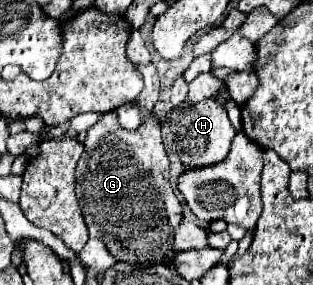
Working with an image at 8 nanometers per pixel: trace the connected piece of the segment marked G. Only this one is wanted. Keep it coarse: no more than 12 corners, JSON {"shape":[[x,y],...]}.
{"shape":[[152,113],[88,131],[76,197],[116,261],[172,263],[182,207]]}

